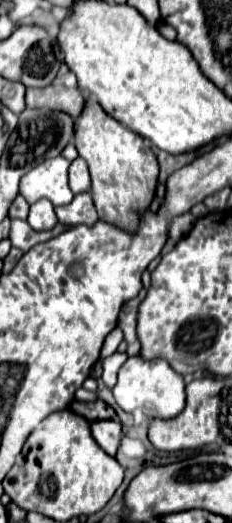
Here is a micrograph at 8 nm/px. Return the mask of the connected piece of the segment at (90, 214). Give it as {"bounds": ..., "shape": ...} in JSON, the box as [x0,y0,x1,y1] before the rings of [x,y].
{"bounds":[55,193,97,225],"shape":[[[91,193],[75,195],[69,205],[57,207],[55,213],[63,225],[79,225],[79,223],[93,225],[97,221],[97,211],[95,211]]]}

